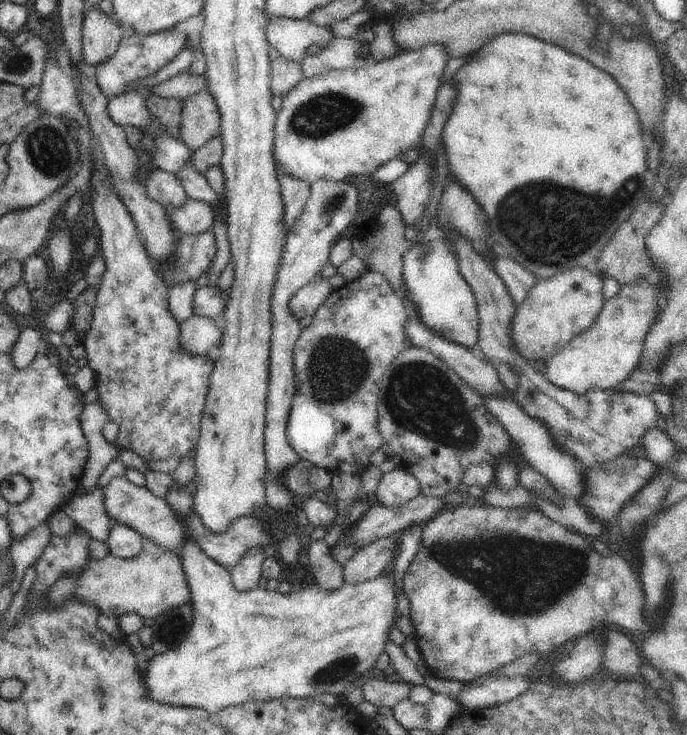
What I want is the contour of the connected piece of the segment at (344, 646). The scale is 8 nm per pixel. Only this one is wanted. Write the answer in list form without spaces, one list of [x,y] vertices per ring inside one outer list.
[[[184,542],[184,552],[178,552],[194,600],[192,630],[180,646],[148,661],[142,679],[148,688],[148,698],[154,702],[219,712],[246,702],[282,698],[318,701],[324,693],[345,696],[356,680],[361,680],[366,671],[376,666],[378,656],[386,652],[392,626],[398,626],[398,616],[394,614],[396,584],[393,569],[386,568],[376,578],[360,584],[342,582],[342,586],[332,592],[313,585],[287,594],[259,587],[242,592],[232,584],[230,569],[224,569],[206,556],[196,542]]]

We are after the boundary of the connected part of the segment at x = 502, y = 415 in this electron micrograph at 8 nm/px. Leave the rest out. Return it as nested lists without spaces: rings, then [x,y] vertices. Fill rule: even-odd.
[[[510,393],[512,398],[482,398],[484,406],[500,424],[503,426],[503,430],[508,432],[508,436],[512,438],[512,442],[517,444],[522,456],[529,464],[532,464],[536,470],[540,470],[546,478],[550,478],[554,482],[556,488],[564,488],[562,494],[566,500],[576,500],[580,494],[582,494],[582,480],[580,480],[580,470],[574,468],[574,460],[572,456],[564,456],[564,454],[558,454],[554,450],[554,446],[550,444],[550,438],[548,438],[548,430],[544,428],[544,424],[538,424],[534,420],[530,420],[520,408],[518,400]]]

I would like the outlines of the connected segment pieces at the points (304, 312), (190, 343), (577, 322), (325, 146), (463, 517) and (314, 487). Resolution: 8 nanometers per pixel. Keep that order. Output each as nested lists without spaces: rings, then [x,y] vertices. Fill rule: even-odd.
[[[315,279],[290,298],[290,302],[288,302],[290,314],[296,320],[313,316],[319,306],[328,300],[328,296],[332,292],[334,292],[334,287],[330,285],[328,280]]]
[[[193,315],[180,327],[180,348],[192,354],[208,354],[223,339],[222,328],[221,321]]]
[[[592,267],[572,268],[552,277],[539,278],[512,320],[514,324],[510,336],[516,350],[534,368],[541,368],[552,354],[556,354],[594,324],[605,304],[602,288],[603,278]]]
[[[428,44],[428,46],[420,48],[420,50],[404,52],[404,54],[397,55],[391,59],[368,65],[367,68],[360,68],[359,70],[332,70],[326,74],[320,74],[312,78],[305,77],[304,80],[300,80],[292,88],[292,92],[288,92],[288,96],[283,98],[282,108],[275,116],[274,161],[276,162],[277,173],[288,174],[288,176],[292,176],[296,180],[304,180],[304,182],[308,182],[310,185],[323,179],[339,182],[349,180],[349,178],[354,176],[371,176],[388,160],[404,157],[409,149],[416,149],[420,152],[420,138],[422,138],[422,134],[424,134],[424,130],[426,130],[426,126],[430,122],[430,114],[432,114],[432,108],[435,106],[436,96],[438,96],[438,90],[440,90],[441,86],[441,77],[444,74],[448,60],[450,58],[448,58],[448,52],[446,52],[444,44]]]
[[[478,504],[475,506],[462,506],[452,510],[443,510],[436,518],[432,518],[425,524],[422,532],[422,542],[420,550],[410,562],[410,567],[404,576],[404,594],[410,602],[410,619],[406,623],[406,631],[410,628],[410,635],[416,639],[420,654],[428,666],[428,670],[436,679],[452,680],[456,682],[472,682],[488,674],[497,671],[498,668],[506,666],[511,662],[523,657],[525,654],[539,653],[545,656],[558,649],[559,646],[570,646],[580,637],[597,628],[607,628],[611,624],[616,627],[626,628],[632,632],[650,632],[650,626],[642,618],[642,600],[644,594],[640,590],[638,578],[634,574],[634,568],[626,558],[612,556],[604,558],[604,554],[596,554],[596,550],[590,548],[590,544],[578,536],[568,532],[564,526],[558,522],[546,518],[542,512],[532,510],[524,505],[518,508],[494,508],[493,506]]]
[[[302,459],[294,466],[290,466],[288,472],[284,474],[284,488],[288,488],[288,492],[296,501],[301,501],[312,495],[315,496],[318,490],[328,491],[332,478],[333,475],[320,466]]]

